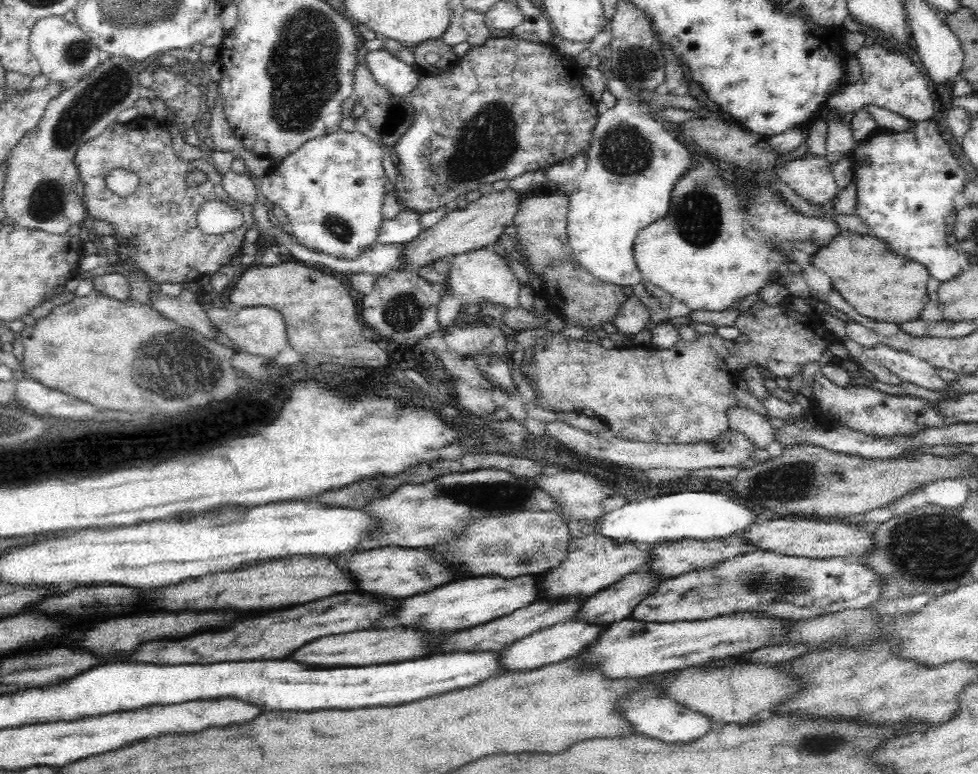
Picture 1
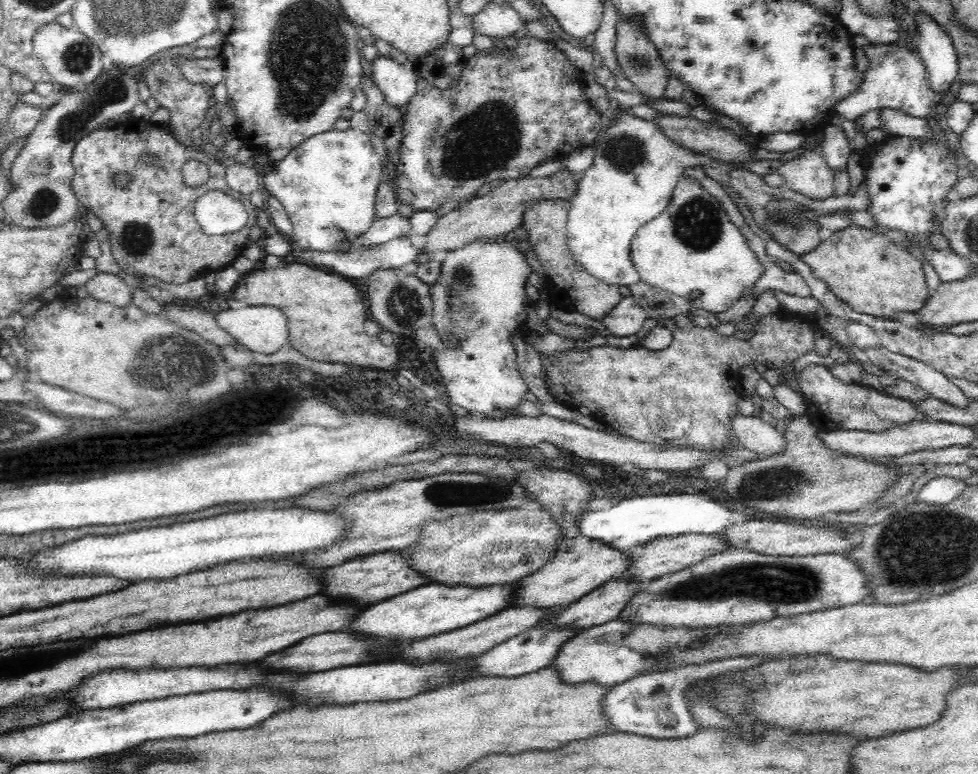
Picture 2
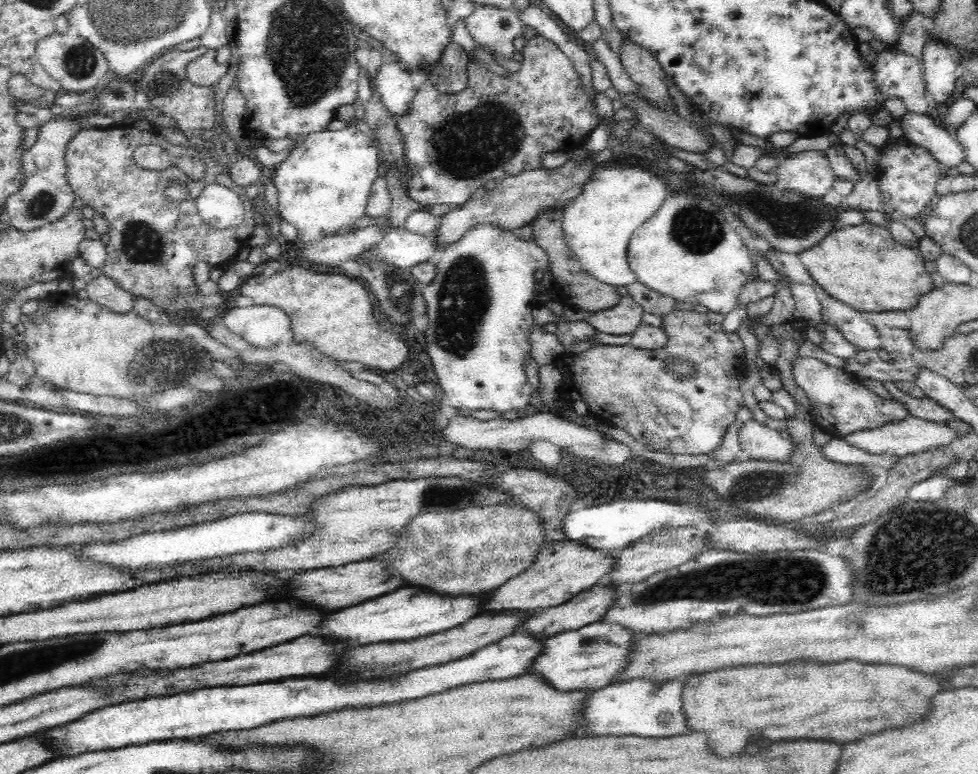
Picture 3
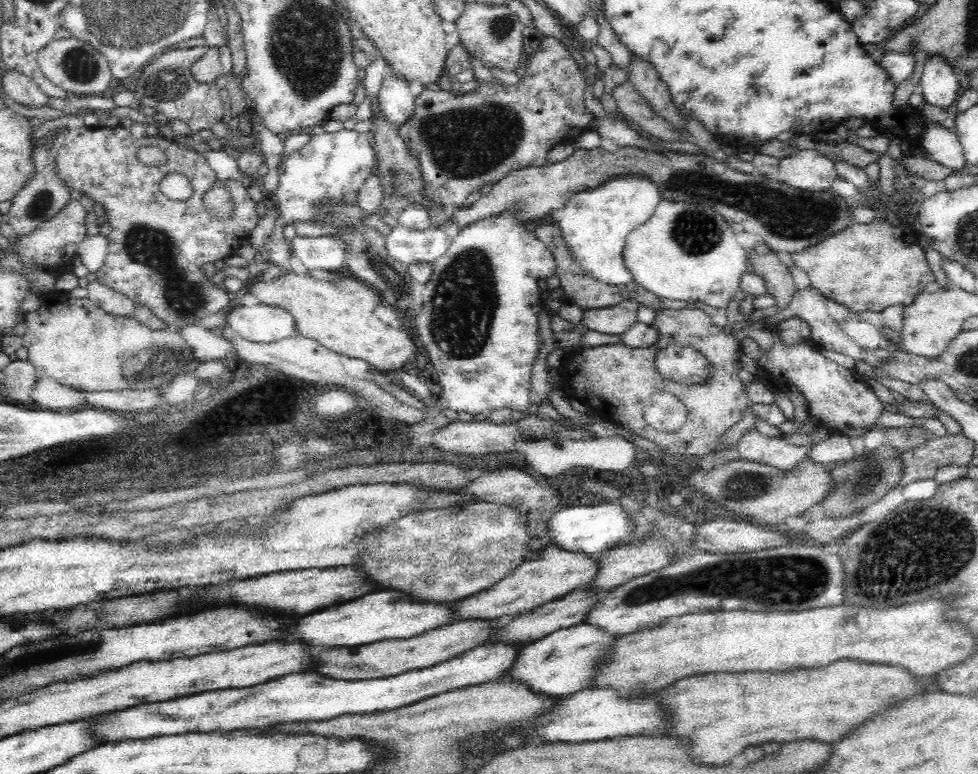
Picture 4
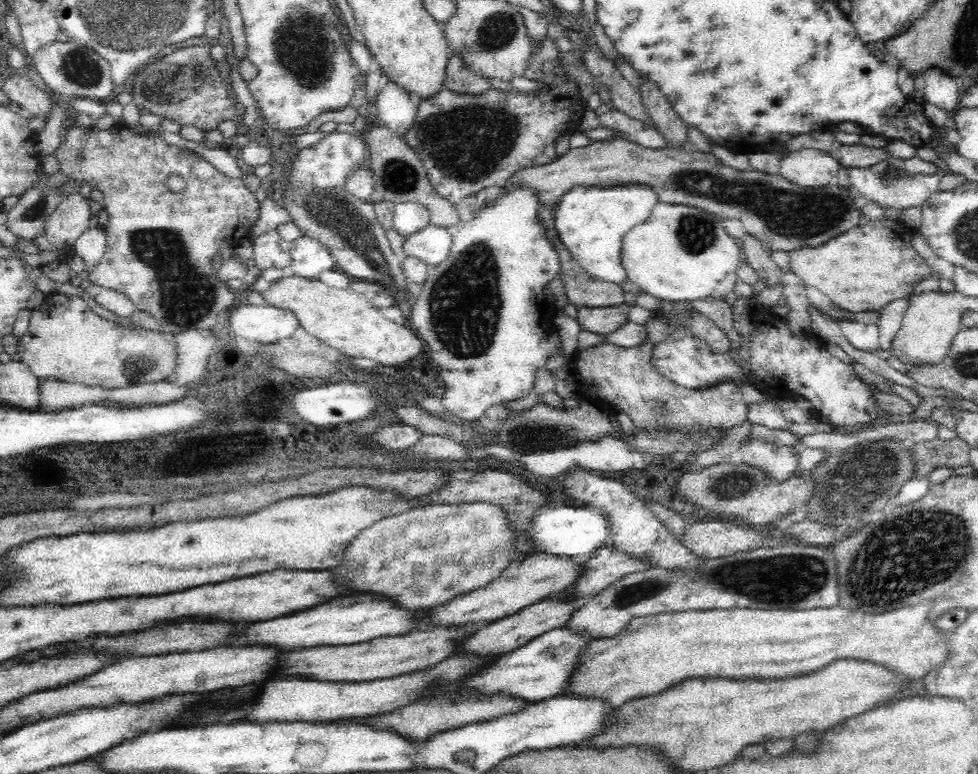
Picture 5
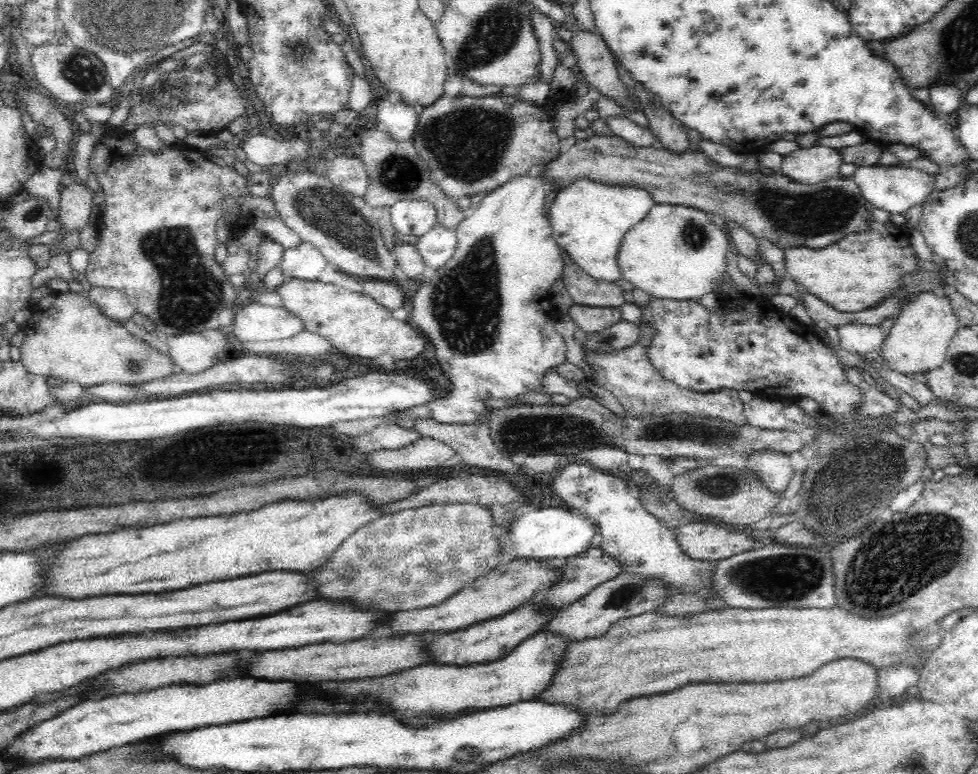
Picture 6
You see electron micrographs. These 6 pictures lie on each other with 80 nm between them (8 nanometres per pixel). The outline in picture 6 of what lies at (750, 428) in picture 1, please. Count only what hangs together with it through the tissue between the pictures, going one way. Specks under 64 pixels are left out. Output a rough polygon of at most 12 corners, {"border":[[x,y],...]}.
{"border":[[754,452],[746,467],[773,496],[794,469],[789,455]]}

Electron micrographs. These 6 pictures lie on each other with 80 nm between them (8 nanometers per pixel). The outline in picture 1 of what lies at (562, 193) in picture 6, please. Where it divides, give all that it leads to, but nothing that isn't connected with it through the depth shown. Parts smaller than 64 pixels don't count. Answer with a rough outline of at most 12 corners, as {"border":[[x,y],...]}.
{"border":[[605,69],[568,189],[567,240],[596,279],[643,281],[635,238],[694,164]]}

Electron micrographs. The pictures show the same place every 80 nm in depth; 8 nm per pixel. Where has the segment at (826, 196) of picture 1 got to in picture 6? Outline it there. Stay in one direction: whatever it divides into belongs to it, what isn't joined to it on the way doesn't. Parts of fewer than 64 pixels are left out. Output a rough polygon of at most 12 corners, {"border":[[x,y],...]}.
{"border":[[817,145],[783,156],[780,172],[812,184],[837,177],[843,154]]}

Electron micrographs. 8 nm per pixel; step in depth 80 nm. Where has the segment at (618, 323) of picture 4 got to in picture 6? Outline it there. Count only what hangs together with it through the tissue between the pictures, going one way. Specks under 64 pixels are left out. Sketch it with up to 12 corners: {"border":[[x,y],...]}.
{"border":[[574,303],[568,314],[586,333],[622,319],[619,308]]}

